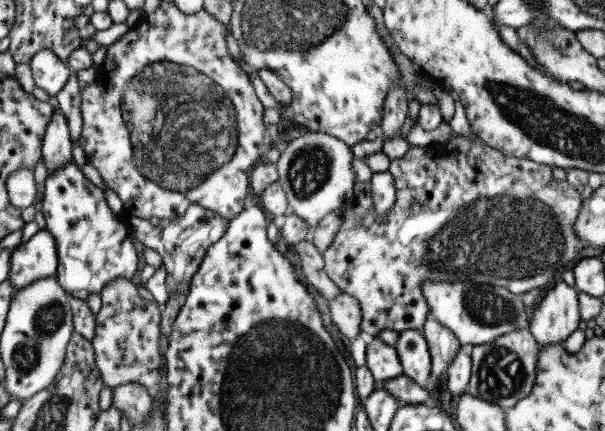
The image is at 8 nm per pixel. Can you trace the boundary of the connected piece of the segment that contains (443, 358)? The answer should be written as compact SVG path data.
M430 317L424 321L419 331L427 343L430 356L430 376L434 381L437 376L445 372L460 344L448 328Z

